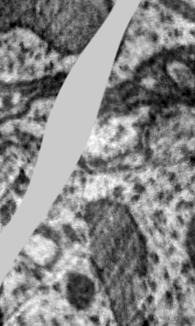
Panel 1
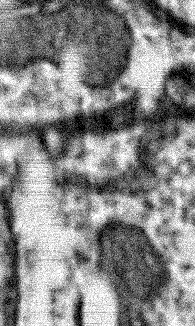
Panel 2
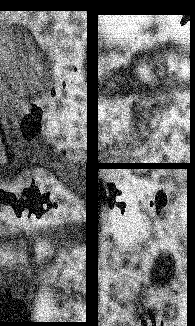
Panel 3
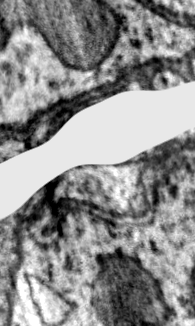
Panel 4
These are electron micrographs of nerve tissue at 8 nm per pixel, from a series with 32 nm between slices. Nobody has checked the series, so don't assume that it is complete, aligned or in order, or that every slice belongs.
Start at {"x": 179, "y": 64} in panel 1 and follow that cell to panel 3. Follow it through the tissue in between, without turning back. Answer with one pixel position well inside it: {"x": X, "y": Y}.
{"x": 180, "y": 66}

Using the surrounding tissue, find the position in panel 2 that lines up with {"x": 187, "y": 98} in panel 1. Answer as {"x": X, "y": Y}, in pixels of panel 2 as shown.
{"x": 184, "y": 110}

